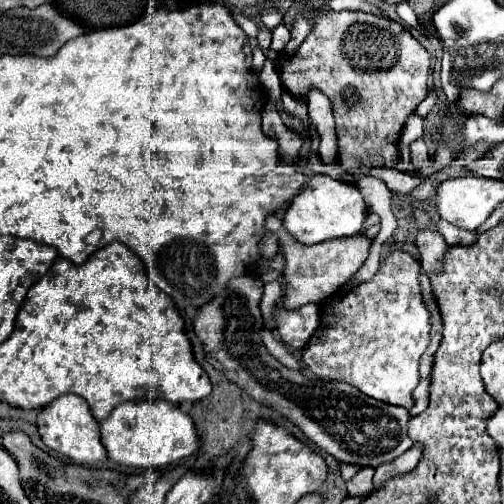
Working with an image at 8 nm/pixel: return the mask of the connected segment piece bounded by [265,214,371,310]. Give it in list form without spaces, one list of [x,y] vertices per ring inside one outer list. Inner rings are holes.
[[[275,214],[267,216],[265,234],[275,234],[277,236],[279,250],[281,250],[281,254],[285,258],[285,270],[283,270],[285,296],[283,296],[283,306],[287,310],[299,310],[301,306],[305,306],[309,302],[321,302],[321,300],[329,298],[333,292],[337,292],[361,268],[361,264],[367,258],[369,246],[371,246],[371,240],[367,236],[335,238],[331,242],[303,246],[299,242],[293,242],[293,238],[283,230],[281,220]]]

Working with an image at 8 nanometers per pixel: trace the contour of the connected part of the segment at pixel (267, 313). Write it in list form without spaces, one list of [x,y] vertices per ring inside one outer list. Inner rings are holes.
[[[267,282],[265,286],[263,286],[263,298],[261,298],[261,312],[263,312],[263,318],[265,318],[265,324],[267,324],[267,328],[269,330],[273,330],[275,328],[275,322],[273,322],[273,308],[275,308],[275,304],[279,302],[279,298],[281,298],[281,294],[283,294],[283,290],[281,290],[281,284],[279,282]]]

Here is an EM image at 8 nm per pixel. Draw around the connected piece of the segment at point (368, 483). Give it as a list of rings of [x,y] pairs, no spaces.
[[[363,468],[361,472],[355,474],[355,486],[351,488],[351,496],[365,496],[373,490],[373,472],[371,468]]]

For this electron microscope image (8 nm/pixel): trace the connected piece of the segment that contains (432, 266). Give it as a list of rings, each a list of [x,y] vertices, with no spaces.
[[[419,230],[415,234],[415,246],[421,256],[421,268],[425,274],[433,274],[443,258],[443,248],[447,248],[443,236],[435,230]]]

